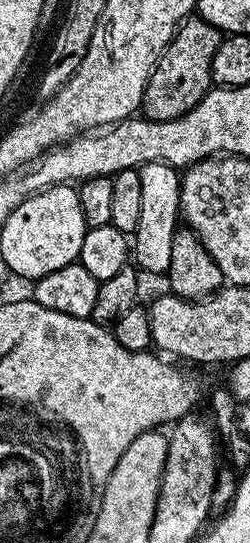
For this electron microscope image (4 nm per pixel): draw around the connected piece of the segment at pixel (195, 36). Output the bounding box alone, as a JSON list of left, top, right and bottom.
[142,17,224,121]

